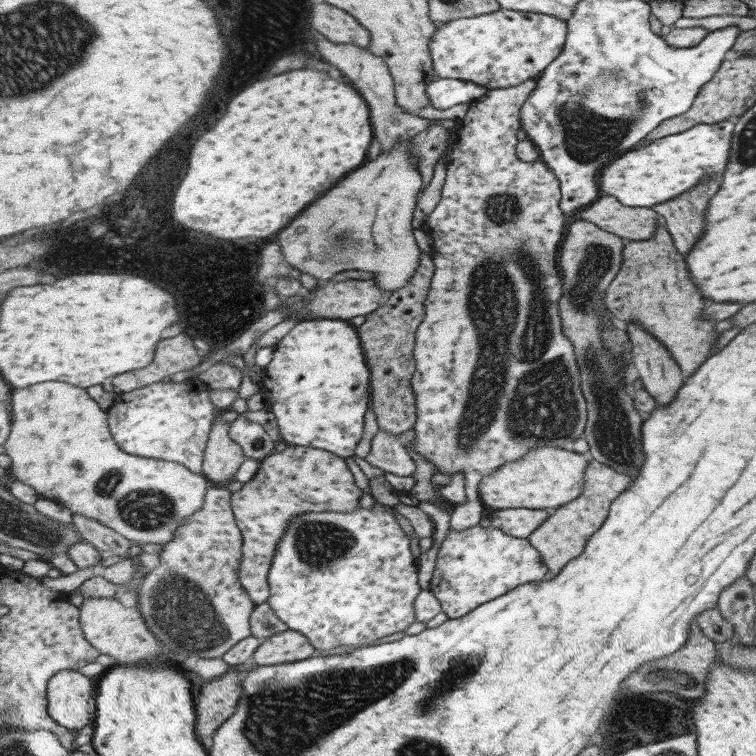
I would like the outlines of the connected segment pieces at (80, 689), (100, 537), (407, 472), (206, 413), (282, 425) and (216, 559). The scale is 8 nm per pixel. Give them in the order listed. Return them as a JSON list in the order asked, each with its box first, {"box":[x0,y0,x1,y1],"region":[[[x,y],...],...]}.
[{"box":[48,670,93,731],"region":[[[63,670],[49,679],[48,700],[50,715],[59,724],[76,731],[93,722],[89,712],[89,696],[93,686],[81,672]]]},{"box":[72,512,135,556],"region":[[[72,512],[73,524],[81,532],[81,536],[91,543],[97,550],[105,552],[108,556],[129,556],[131,546],[135,544],[123,534],[119,534],[113,528],[87,518],[83,514]]]},{"box":[363,429,416,476],"region":[[[380,429],[371,444],[369,456],[363,458],[371,466],[398,476],[411,476],[416,471],[413,456],[395,433]]]},{"box":[108,380,220,473],"region":[[[200,380],[199,386],[191,383],[158,382],[143,388],[117,394],[115,401],[108,410],[110,430],[119,443],[119,447],[133,453],[152,459],[170,460],[187,465],[198,473],[204,473],[204,457],[209,444],[214,423],[220,413],[220,408],[211,400],[211,388]]]},{"box":[259,319,372,458],"region":[[[342,319],[306,320],[295,325],[275,348],[273,361],[259,380],[259,390],[269,401],[283,440],[334,452],[343,458],[353,456],[366,432],[366,412],[372,402],[372,370],[357,328]]]},{"box":[138,485,257,660],"region":[[[214,485],[207,490],[205,504],[195,515],[189,516],[187,524],[175,530],[175,538],[162,545],[158,558],[160,565],[148,570],[138,597],[140,608],[151,632],[159,642],[173,652],[193,660],[195,658],[219,658],[233,646],[252,635],[250,618],[257,604],[239,580],[243,560],[243,532],[235,518],[231,504],[233,492]]]}]

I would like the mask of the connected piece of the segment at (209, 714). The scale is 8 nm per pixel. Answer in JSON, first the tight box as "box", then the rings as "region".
{"box":[195,667,244,751],"region":[[[231,667],[221,677],[204,682],[200,689],[198,724],[195,728],[201,743],[210,751],[219,727],[237,711],[243,696],[244,673]]]}

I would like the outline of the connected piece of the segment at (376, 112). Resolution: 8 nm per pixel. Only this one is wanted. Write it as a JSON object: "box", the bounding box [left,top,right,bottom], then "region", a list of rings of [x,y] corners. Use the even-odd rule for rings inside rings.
{"box":[313,30,431,152],"region":[[[313,30],[313,37],[316,41],[317,50],[319,50],[321,58],[325,56],[325,60],[329,60],[331,64],[335,64],[339,70],[347,72],[345,76],[351,78],[351,82],[361,88],[365,100],[371,104],[371,116],[373,116],[373,124],[375,124],[375,136],[381,144],[382,152],[393,150],[399,142],[412,140],[414,136],[429,130],[431,120],[421,118],[418,115],[405,112],[398,104],[396,99],[396,86],[393,75],[390,73],[386,62],[375,56],[370,48],[359,48],[357,44],[335,44],[329,38],[323,36],[321,32]]]}

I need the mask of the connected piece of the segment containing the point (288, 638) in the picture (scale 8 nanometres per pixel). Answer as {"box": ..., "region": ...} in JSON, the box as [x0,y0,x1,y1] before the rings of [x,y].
{"box":[253,629,318,666],"region":[[[289,629],[263,640],[254,654],[253,662],[263,666],[287,664],[307,660],[317,656],[317,653],[318,650],[304,634]]]}

